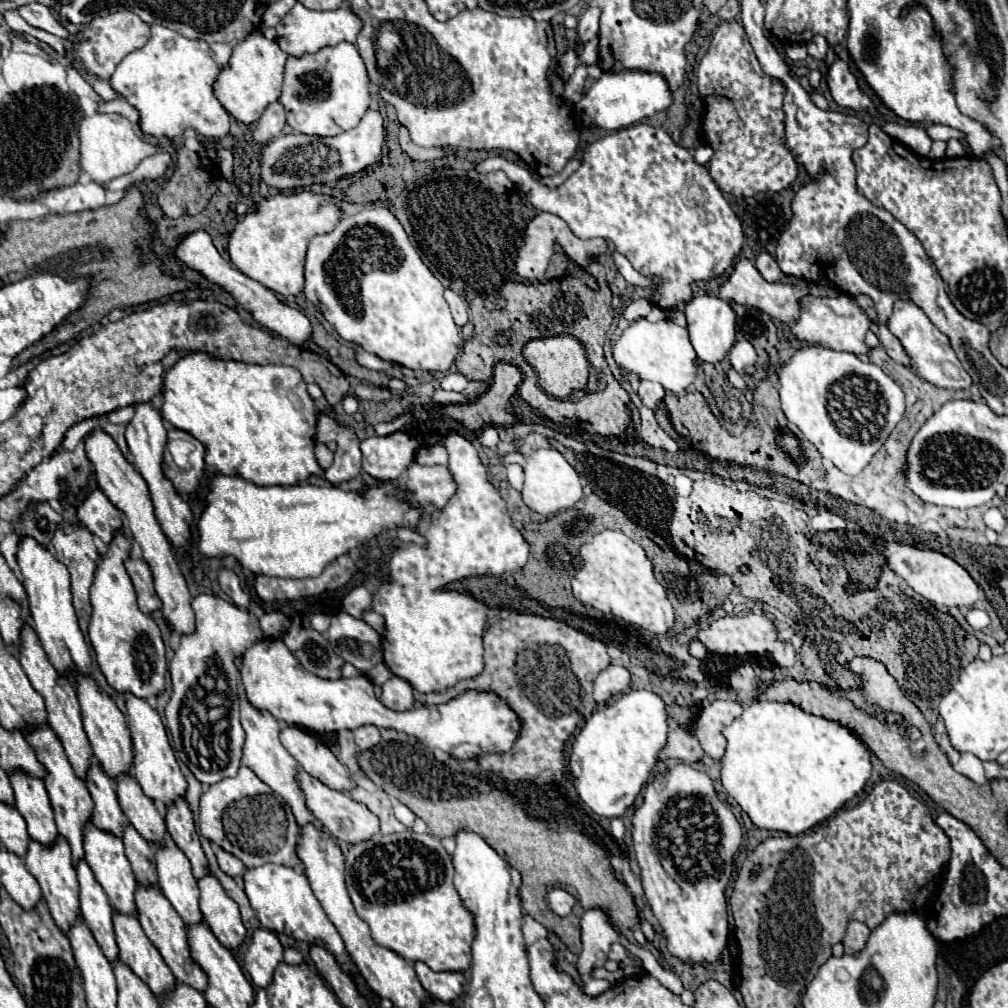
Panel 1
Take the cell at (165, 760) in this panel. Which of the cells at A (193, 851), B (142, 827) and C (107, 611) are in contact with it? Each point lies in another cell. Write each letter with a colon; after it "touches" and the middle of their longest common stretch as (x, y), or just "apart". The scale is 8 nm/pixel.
A: touches (175, 801)
B: touches (141, 788)
C: touches (136, 696)

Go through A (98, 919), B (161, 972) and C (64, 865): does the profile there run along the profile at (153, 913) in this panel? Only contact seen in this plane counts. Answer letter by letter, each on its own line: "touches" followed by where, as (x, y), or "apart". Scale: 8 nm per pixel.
A: apart
B: touches (157, 950)
C: apart

